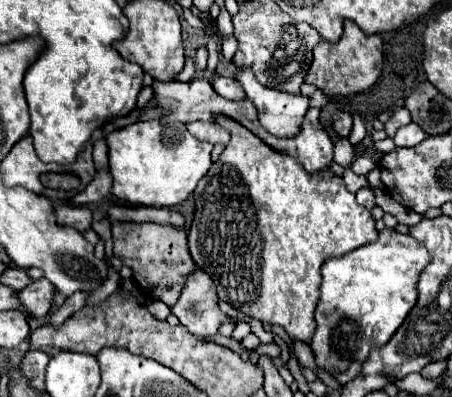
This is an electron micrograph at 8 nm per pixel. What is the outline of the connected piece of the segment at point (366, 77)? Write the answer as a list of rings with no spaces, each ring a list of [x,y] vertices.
[[[352,20],[344,22],[344,34],[336,44],[330,44],[328,40],[320,40],[314,48],[314,60],[306,74],[306,82],[314,84],[316,88],[324,90],[326,94],[340,94],[350,96],[368,90],[382,72],[382,60],[384,60],[384,44],[380,34],[366,36]]]

